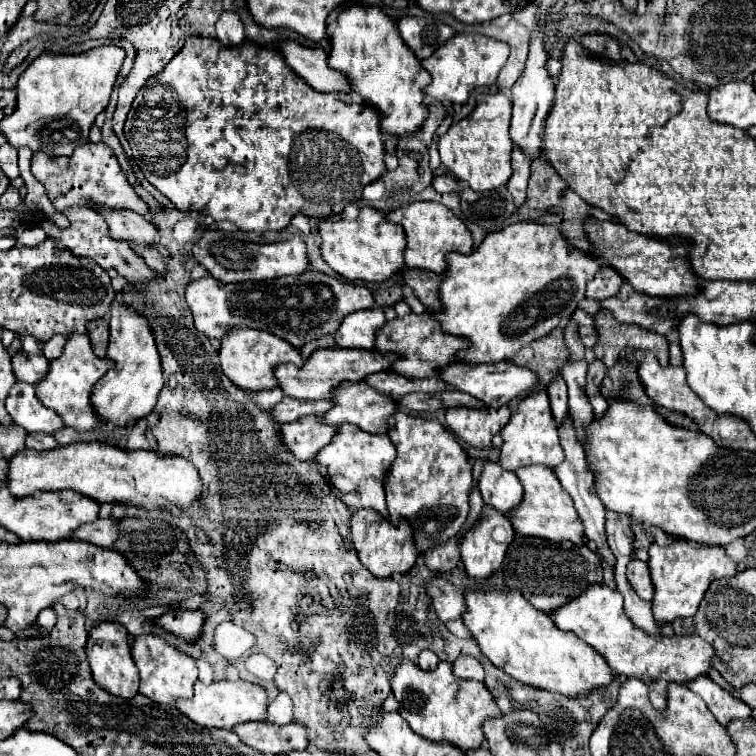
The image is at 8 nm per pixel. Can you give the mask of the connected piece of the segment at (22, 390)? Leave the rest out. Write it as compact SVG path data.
M17 382L7 396L7 412L15 424L23 426L27 432L47 432L55 434L65 428L57 412L45 408L35 394L31 384Z

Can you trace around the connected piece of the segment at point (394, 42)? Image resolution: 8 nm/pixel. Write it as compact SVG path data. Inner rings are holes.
M353 4L353 6L341 6L335 8L335 12L329 14L327 18L327 34L331 38L331 58L329 66L333 70L339 70L347 76L349 86L353 92L357 92L365 102L375 106L381 116L381 132L387 132L395 138L403 136L413 136L417 128L427 120L427 104L423 102L423 88L429 84L431 76L425 72L421 62L413 56L413 52L407 48L407 44L401 40L395 24L383 14L381 8L377 6L363 6L363 4Z

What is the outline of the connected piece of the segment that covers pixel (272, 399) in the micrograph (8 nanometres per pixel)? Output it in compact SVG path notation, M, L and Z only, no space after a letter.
M273 388L273 390L259 392L259 394L249 392L249 396L251 396L251 400L253 400L259 408L273 408L275 404L279 404L279 402L281 402L283 392L281 392L281 388Z

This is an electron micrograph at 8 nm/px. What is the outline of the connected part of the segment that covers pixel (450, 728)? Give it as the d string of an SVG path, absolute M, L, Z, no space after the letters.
M401 662L391 678L391 688L399 702L399 714L409 722L415 734L433 742L451 742L463 752L479 750L485 744L485 720L503 716L491 690L483 682L457 678L449 662L439 662L433 672L423 672L413 662Z

